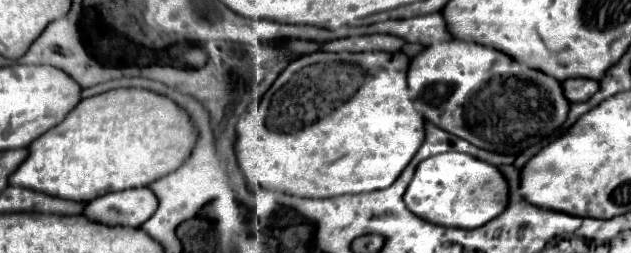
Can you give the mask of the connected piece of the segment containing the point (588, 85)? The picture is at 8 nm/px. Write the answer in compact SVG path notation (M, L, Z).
M569 78L563 82L563 90L569 102L585 102L599 90L599 82L591 78Z

